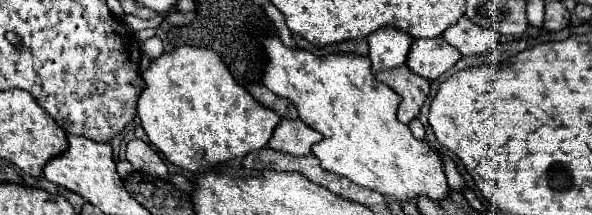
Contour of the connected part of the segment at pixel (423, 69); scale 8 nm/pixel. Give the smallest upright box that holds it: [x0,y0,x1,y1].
[407,37,461,81]

